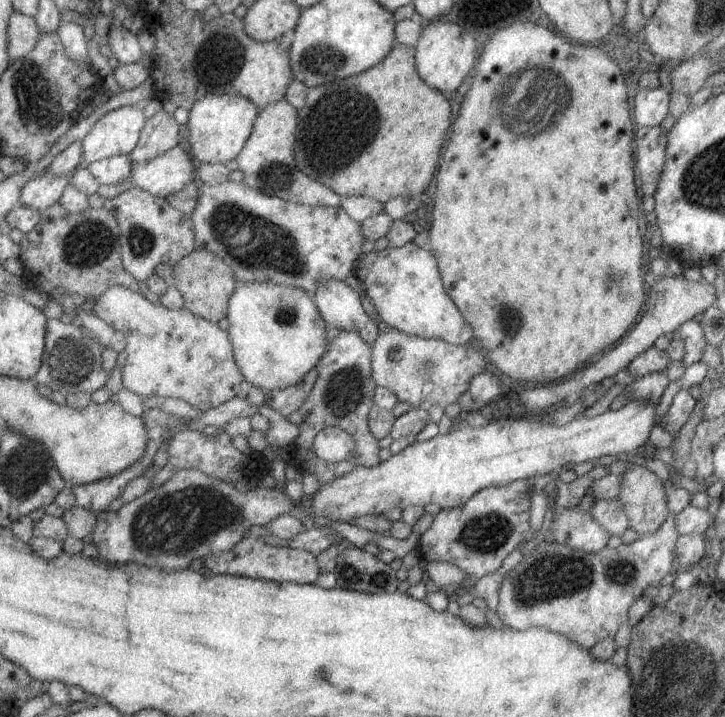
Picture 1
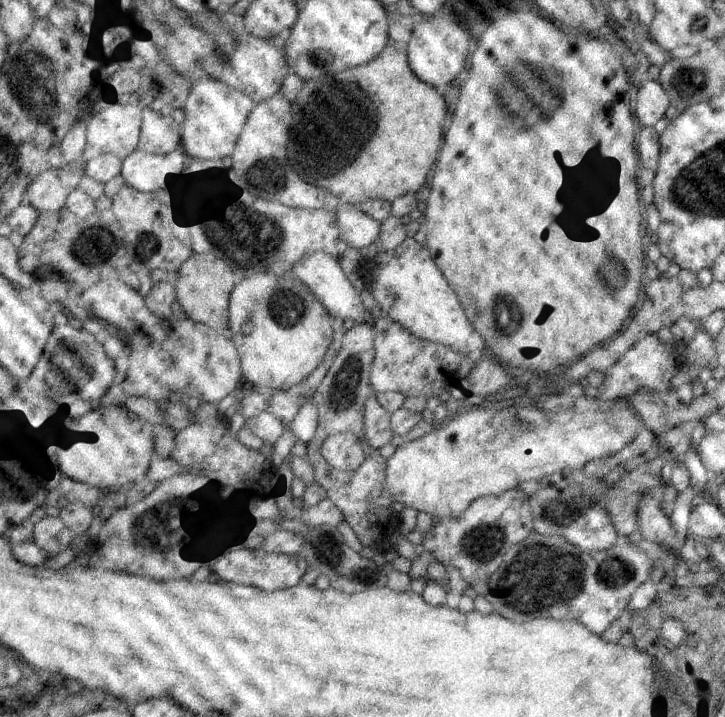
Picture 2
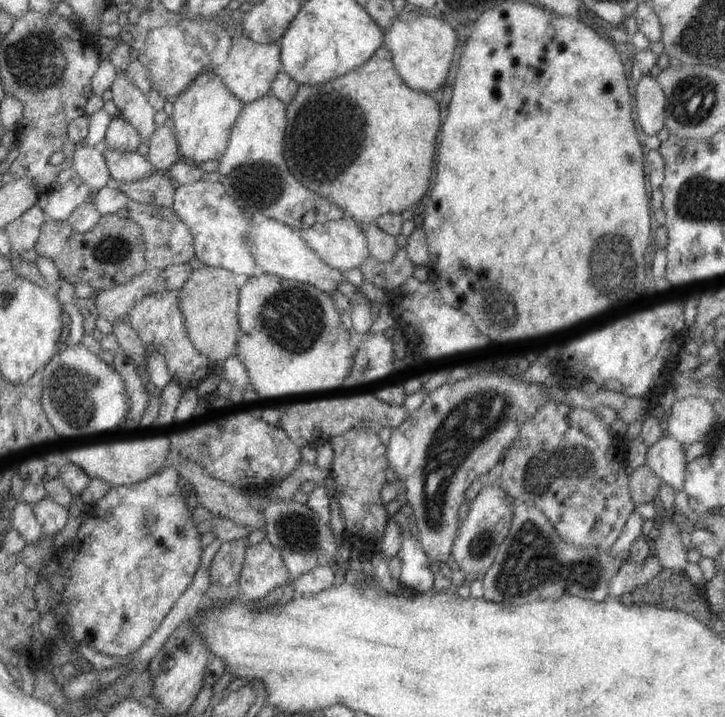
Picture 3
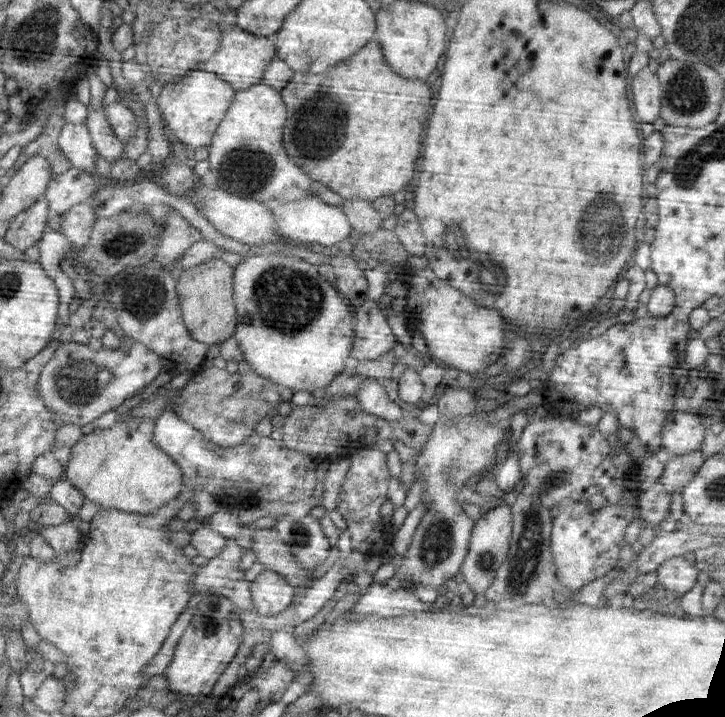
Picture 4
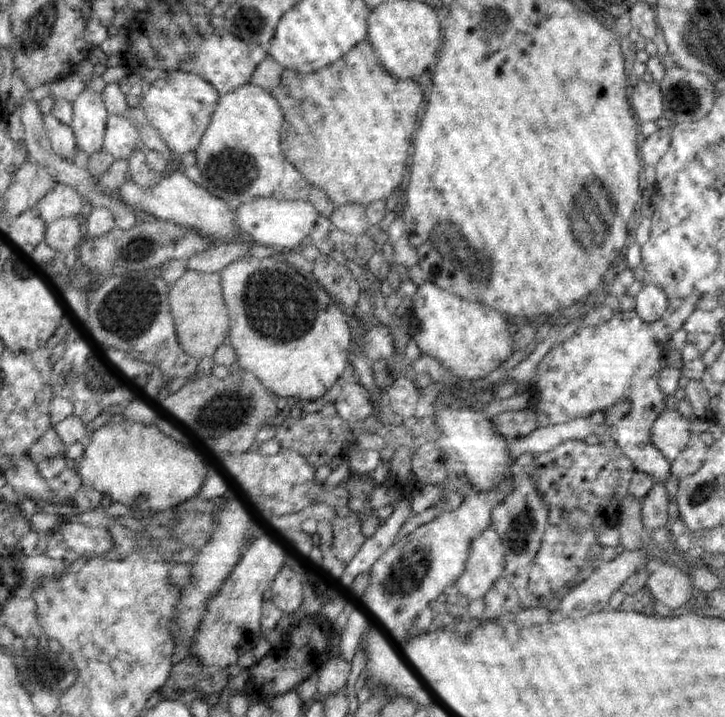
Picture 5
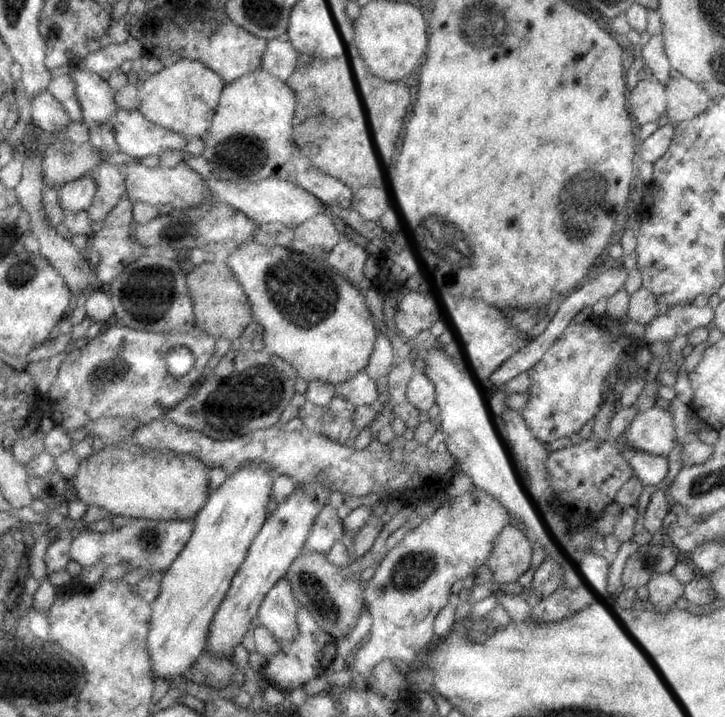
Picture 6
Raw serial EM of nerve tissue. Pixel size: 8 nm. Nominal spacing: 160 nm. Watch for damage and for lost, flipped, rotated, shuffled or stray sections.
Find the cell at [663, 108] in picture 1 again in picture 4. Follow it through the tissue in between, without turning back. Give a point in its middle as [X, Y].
[646, 91]

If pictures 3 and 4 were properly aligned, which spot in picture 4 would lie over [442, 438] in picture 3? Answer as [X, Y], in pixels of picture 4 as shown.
[446, 453]

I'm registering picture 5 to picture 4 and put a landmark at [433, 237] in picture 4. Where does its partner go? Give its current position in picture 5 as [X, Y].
[427, 242]

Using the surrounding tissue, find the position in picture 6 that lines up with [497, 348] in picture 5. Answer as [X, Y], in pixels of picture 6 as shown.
[489, 349]

